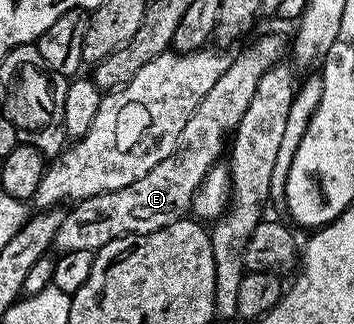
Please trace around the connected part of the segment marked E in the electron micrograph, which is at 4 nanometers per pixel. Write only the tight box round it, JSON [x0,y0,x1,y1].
[56,35,287,253]

